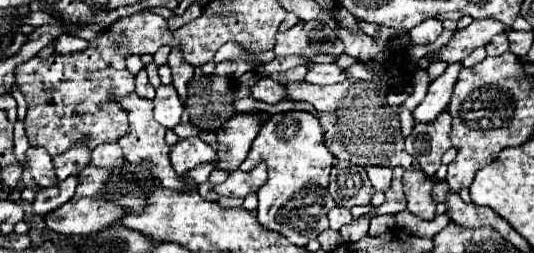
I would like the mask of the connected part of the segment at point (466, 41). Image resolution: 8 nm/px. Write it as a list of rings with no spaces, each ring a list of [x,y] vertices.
[[[474,20],[468,28],[454,32],[454,36],[448,40],[448,44],[444,44],[440,50],[428,54],[428,58],[430,58],[430,62],[436,62],[436,60],[446,62],[446,64],[460,62],[472,50],[486,46],[492,36],[496,36],[504,30],[508,30],[508,28],[504,24],[498,24],[498,20]]]

